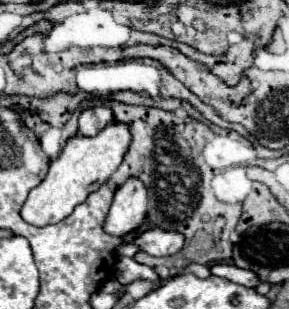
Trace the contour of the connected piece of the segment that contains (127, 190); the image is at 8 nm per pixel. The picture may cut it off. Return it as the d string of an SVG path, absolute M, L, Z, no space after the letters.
M128 178L114 192L114 200L104 230L112 236L124 236L136 230L144 222L146 210L148 210L148 196L144 182L140 178Z

